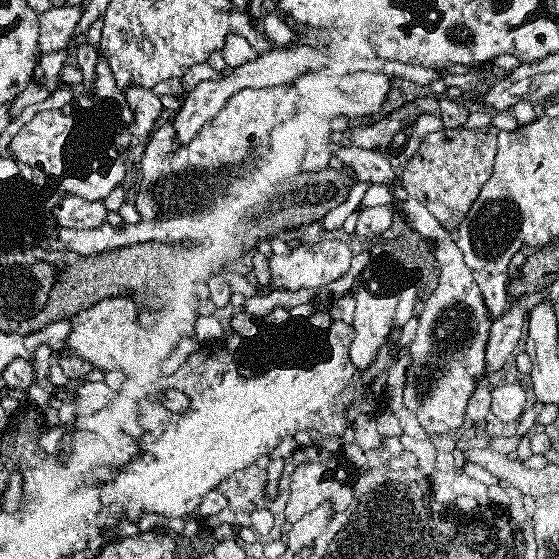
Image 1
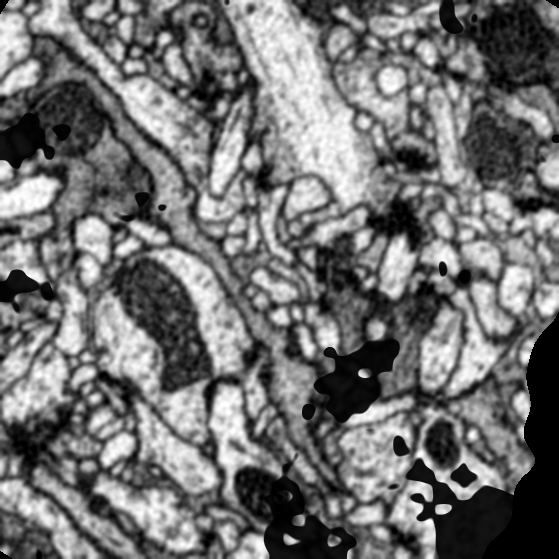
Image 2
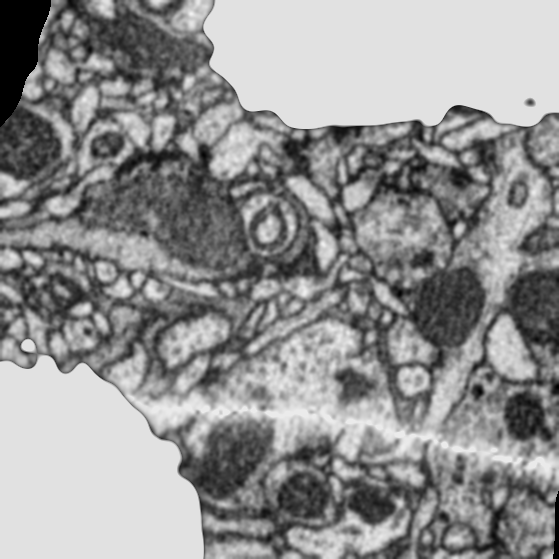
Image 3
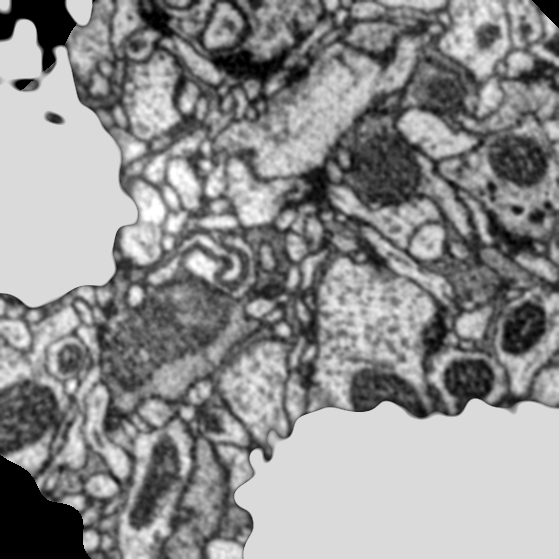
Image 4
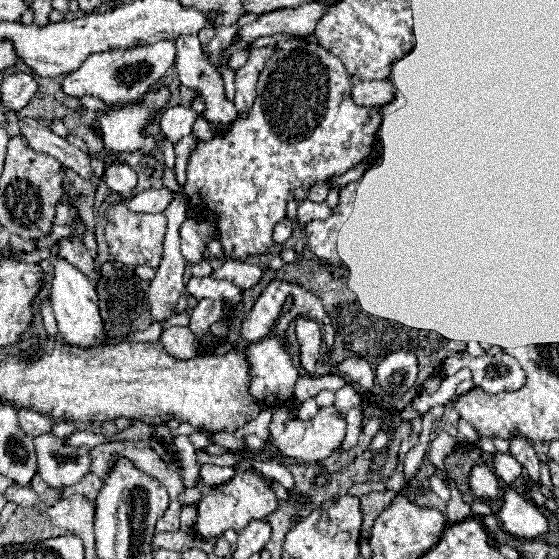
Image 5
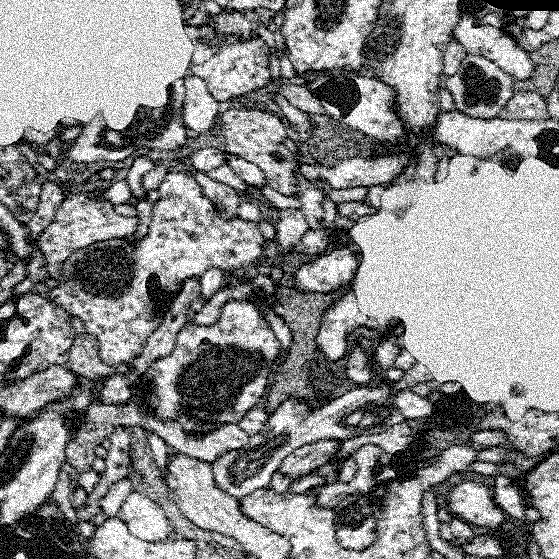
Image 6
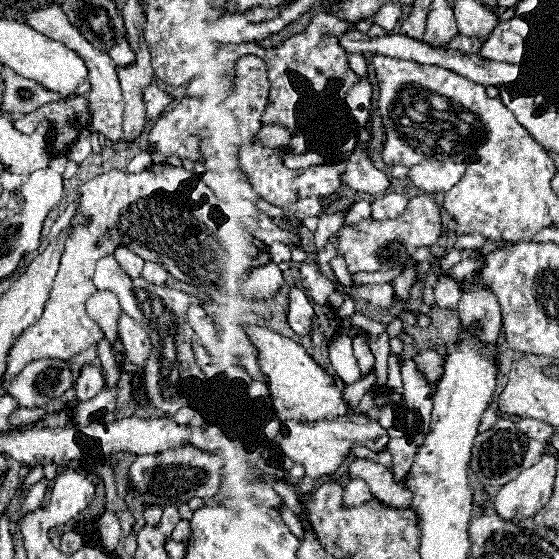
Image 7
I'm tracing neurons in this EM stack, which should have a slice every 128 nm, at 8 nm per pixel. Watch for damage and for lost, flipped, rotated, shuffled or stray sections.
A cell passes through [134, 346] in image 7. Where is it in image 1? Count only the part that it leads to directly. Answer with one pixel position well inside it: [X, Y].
[450, 166]

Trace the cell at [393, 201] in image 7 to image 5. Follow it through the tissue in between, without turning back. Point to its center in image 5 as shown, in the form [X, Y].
[195, 234]

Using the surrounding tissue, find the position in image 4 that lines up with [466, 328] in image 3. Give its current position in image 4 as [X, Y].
[417, 165]

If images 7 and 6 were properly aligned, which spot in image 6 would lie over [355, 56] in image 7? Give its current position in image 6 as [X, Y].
[68, 179]

